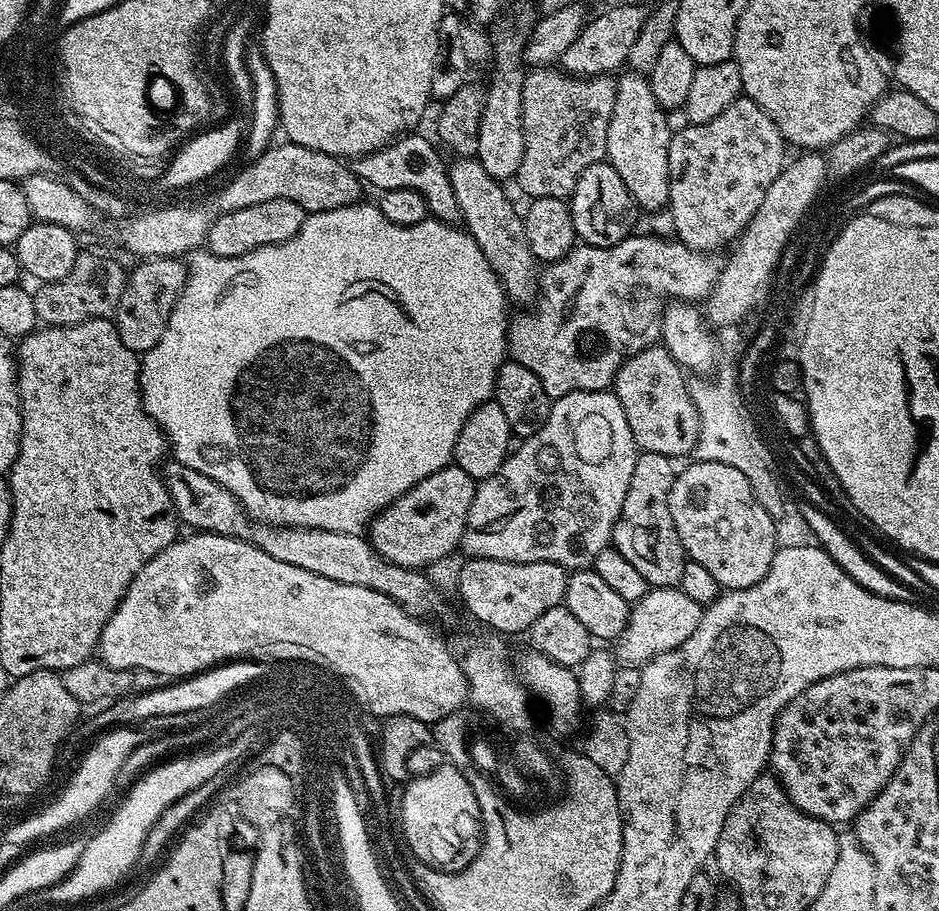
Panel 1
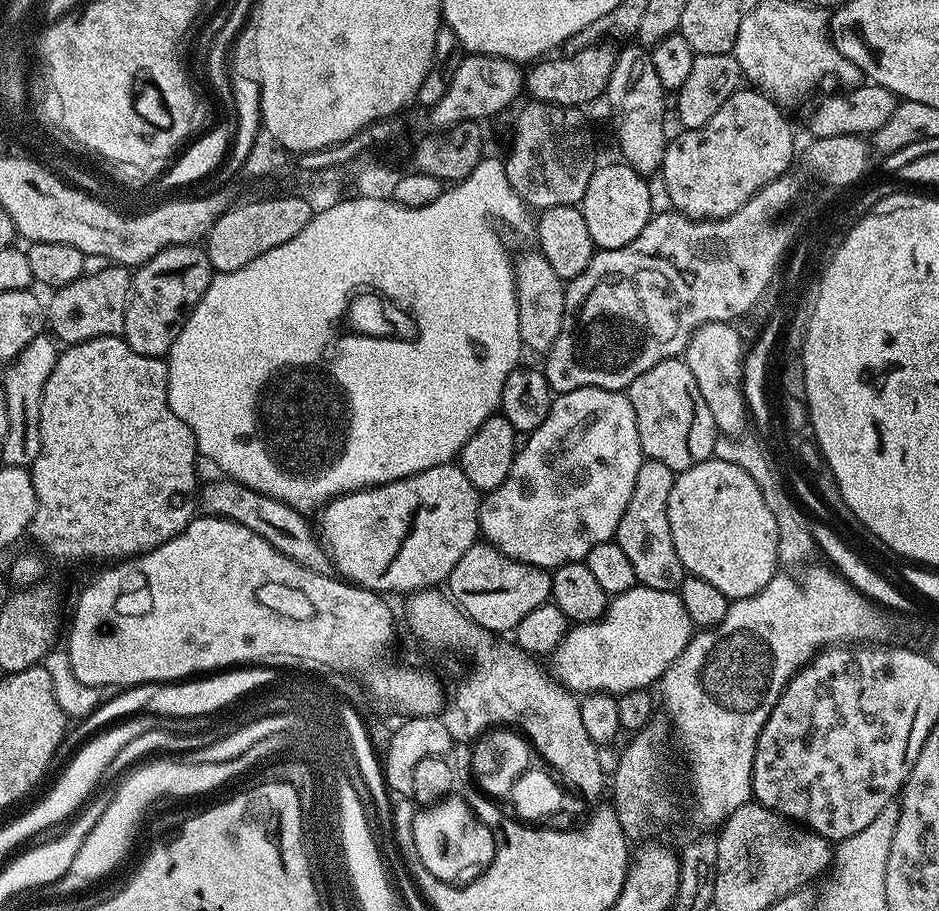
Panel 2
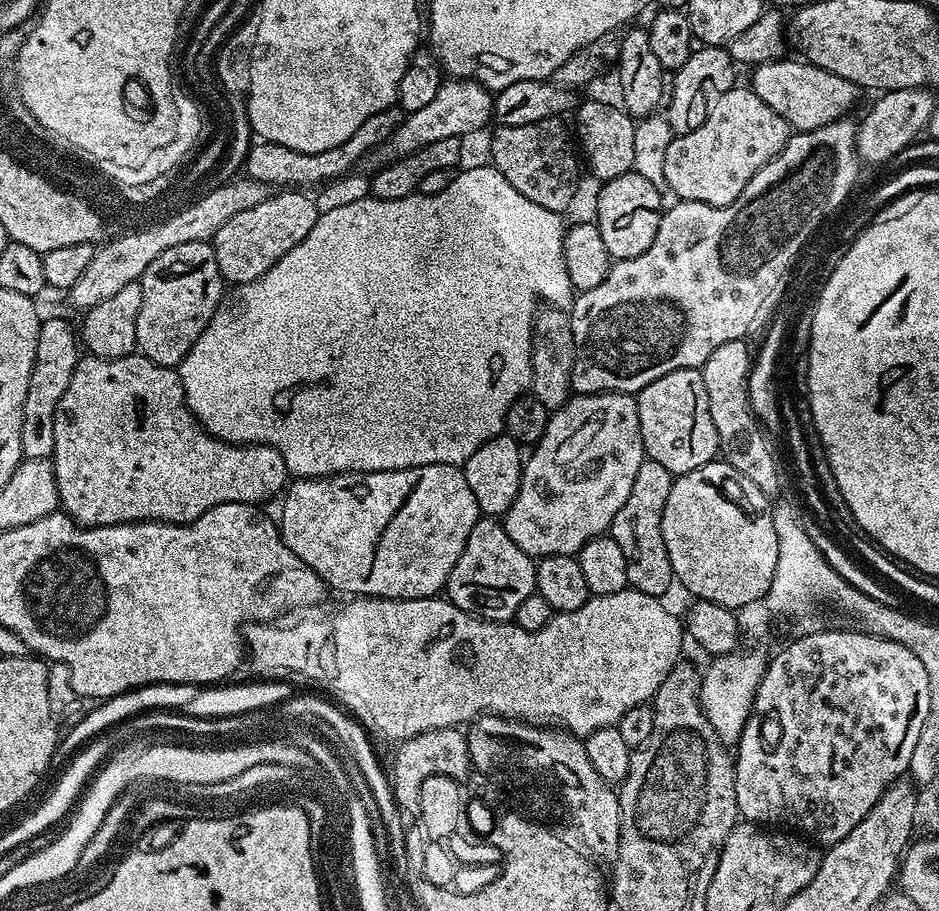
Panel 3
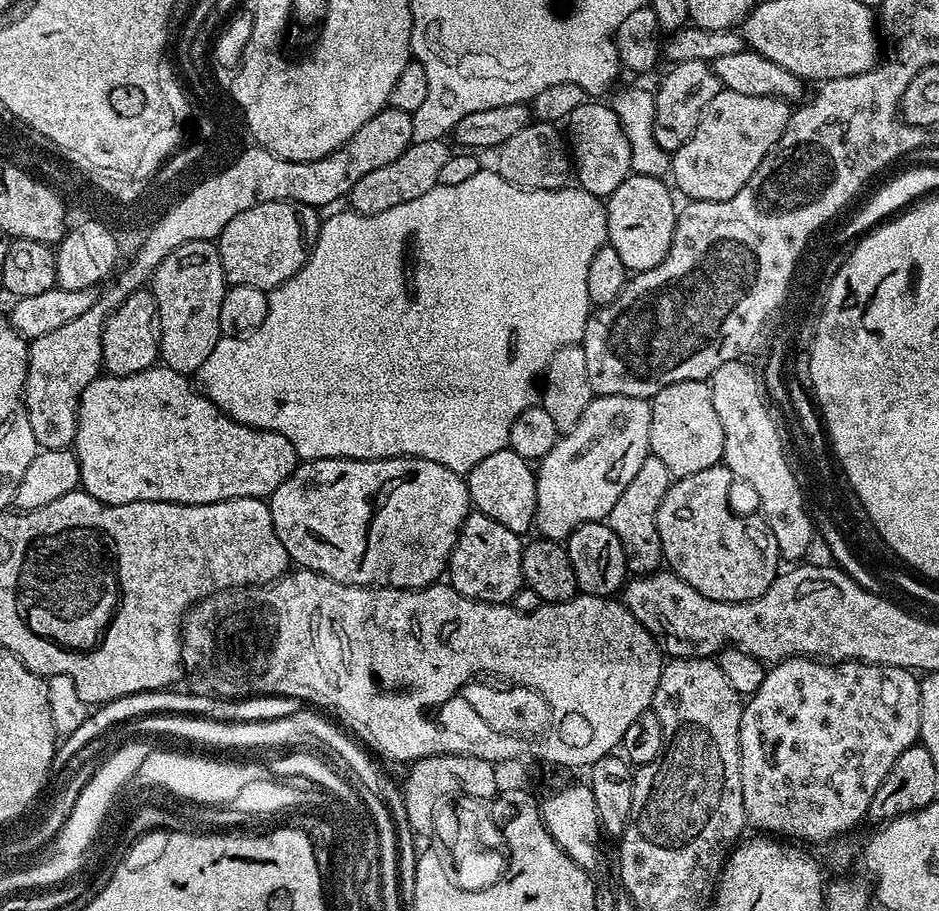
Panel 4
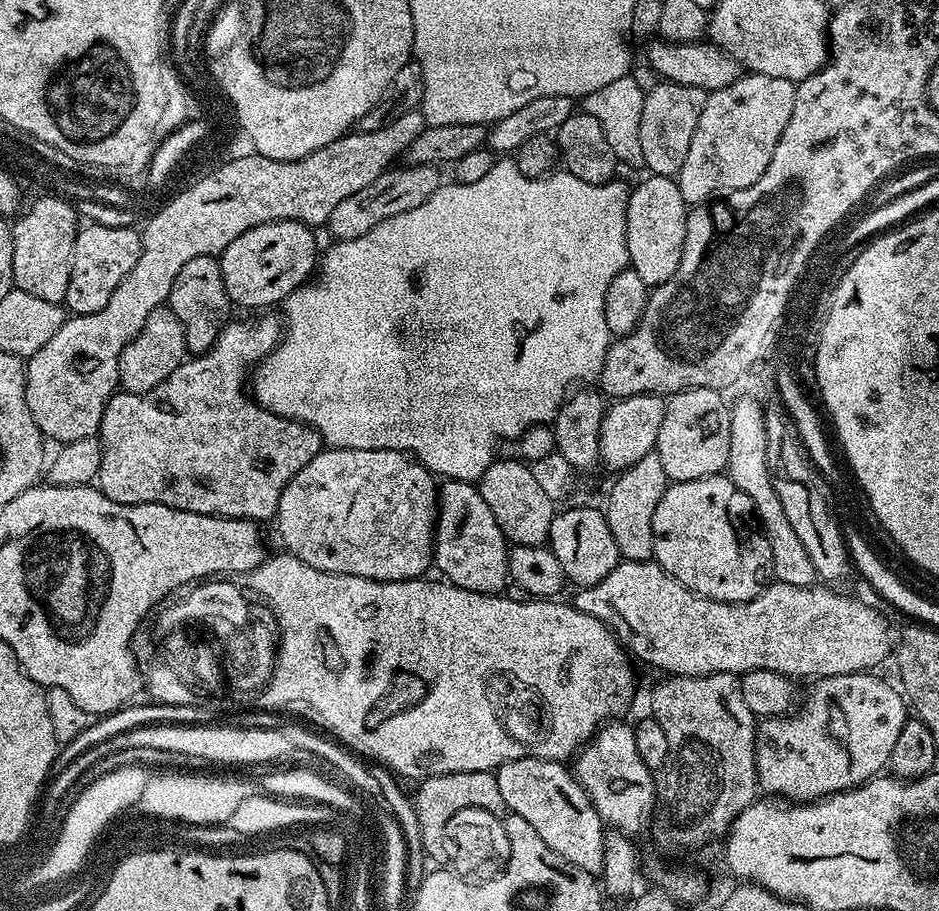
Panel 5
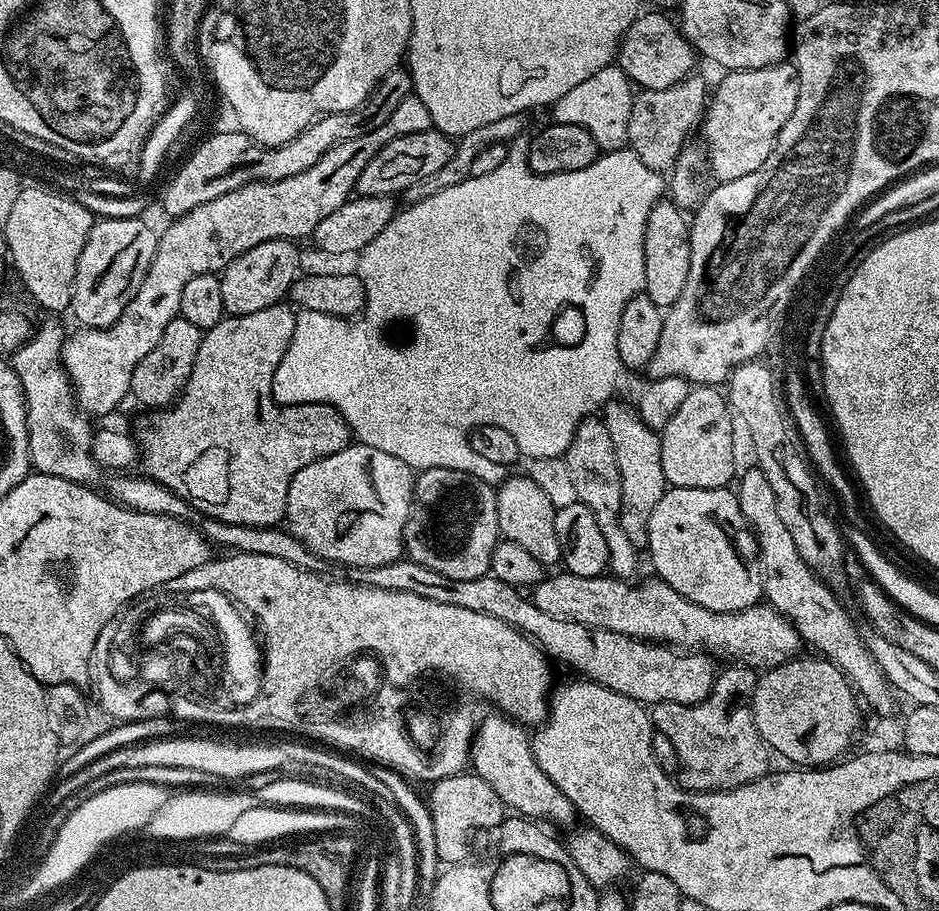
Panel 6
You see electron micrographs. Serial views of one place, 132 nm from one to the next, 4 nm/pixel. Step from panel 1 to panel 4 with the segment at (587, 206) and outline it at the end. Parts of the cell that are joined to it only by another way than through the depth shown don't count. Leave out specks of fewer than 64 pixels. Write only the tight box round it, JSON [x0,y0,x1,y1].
[607,174,676,274]

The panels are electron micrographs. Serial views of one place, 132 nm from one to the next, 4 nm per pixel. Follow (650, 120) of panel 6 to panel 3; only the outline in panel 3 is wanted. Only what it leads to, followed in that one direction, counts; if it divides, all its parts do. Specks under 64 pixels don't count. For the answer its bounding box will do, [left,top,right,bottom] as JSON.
[666,46,738,135]

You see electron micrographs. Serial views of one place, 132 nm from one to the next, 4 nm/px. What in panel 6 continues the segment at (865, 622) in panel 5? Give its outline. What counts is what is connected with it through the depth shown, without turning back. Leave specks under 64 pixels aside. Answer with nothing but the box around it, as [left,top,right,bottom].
[530,570,802,670]

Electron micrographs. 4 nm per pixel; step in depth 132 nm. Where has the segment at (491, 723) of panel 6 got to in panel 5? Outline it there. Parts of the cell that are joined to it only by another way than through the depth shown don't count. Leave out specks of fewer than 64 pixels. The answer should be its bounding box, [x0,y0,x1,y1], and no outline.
[495,758,606,877]

